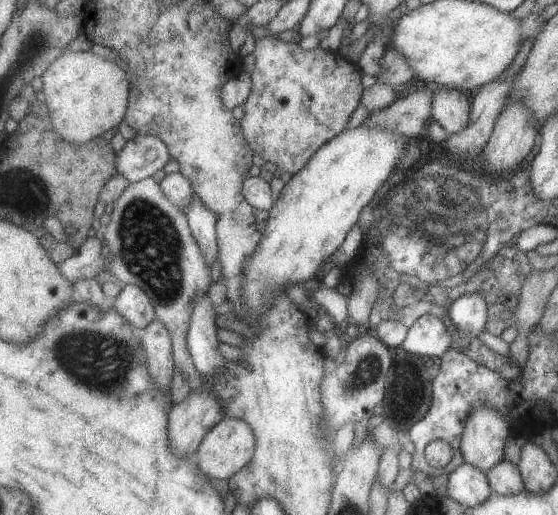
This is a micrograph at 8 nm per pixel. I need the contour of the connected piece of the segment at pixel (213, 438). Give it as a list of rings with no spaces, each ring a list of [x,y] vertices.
[[[224,417],[203,436],[197,448],[195,462],[199,466],[199,470],[208,478],[228,480],[237,473],[237,470],[251,461],[256,443],[251,428],[245,422],[240,419]]]

